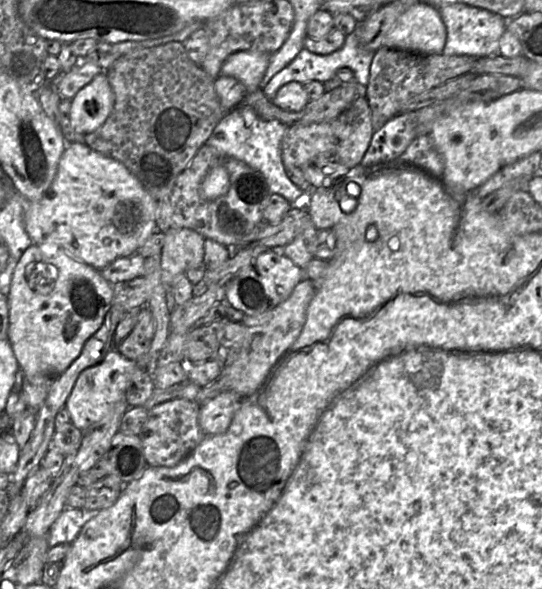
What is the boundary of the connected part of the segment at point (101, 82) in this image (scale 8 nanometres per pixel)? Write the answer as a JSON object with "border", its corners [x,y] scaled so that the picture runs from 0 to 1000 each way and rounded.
{"border":[[[194,122],[131,168],[129,205],[140,224],[162,228],[190,212],[210,182],[210,158]]]}

